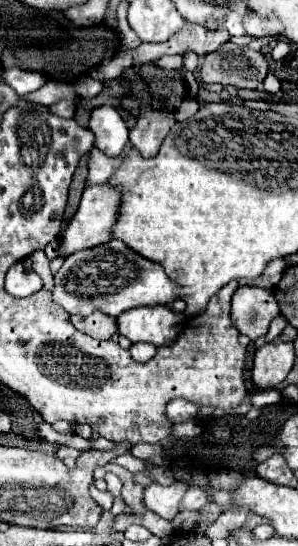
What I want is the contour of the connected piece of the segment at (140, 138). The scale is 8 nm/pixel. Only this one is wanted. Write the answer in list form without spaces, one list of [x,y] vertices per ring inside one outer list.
[[[145,93],[139,101],[143,103],[143,111],[137,119],[137,125],[129,131],[129,141],[135,149],[139,149],[143,157],[153,157],[159,151],[169,129],[175,125],[175,117],[165,111],[153,111]]]

